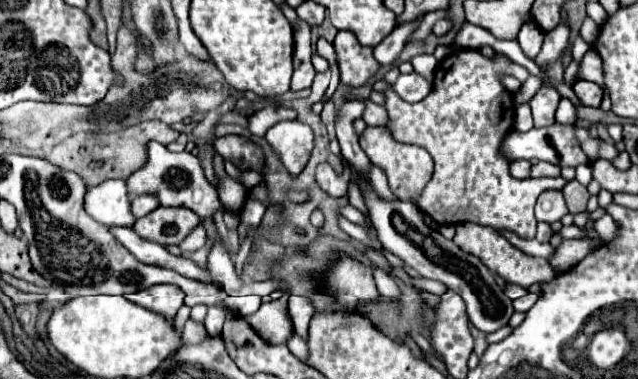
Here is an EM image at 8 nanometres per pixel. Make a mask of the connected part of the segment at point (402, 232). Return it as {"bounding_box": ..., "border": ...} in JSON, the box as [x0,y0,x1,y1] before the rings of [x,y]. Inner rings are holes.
{"bounding_box":[335,103,513,333],"border":[[[345,103],[339,109],[337,121],[335,121],[335,129],[337,129],[337,139],[341,145],[341,155],[347,163],[351,163],[351,167],[357,171],[359,175],[359,189],[363,195],[363,201],[367,205],[371,223],[377,231],[377,237],[383,245],[383,249],[391,251],[393,255],[401,257],[403,263],[411,269],[415,269],[419,275],[423,275],[425,279],[435,279],[445,283],[449,289],[453,289],[455,293],[459,293],[467,305],[467,315],[469,321],[485,333],[493,333],[497,329],[501,329],[503,325],[509,323],[511,315],[513,315],[513,301],[505,295],[505,291],[501,289],[501,285],[495,281],[493,273],[481,263],[479,257],[471,257],[471,253],[463,253],[453,241],[445,241],[445,237],[437,231],[433,231],[417,213],[417,207],[413,203],[405,203],[405,201],[385,201],[381,199],[373,185],[371,185],[371,161],[369,157],[363,153],[359,139],[353,131],[353,121],[359,119],[365,111],[365,105],[357,105],[357,103]]]}

